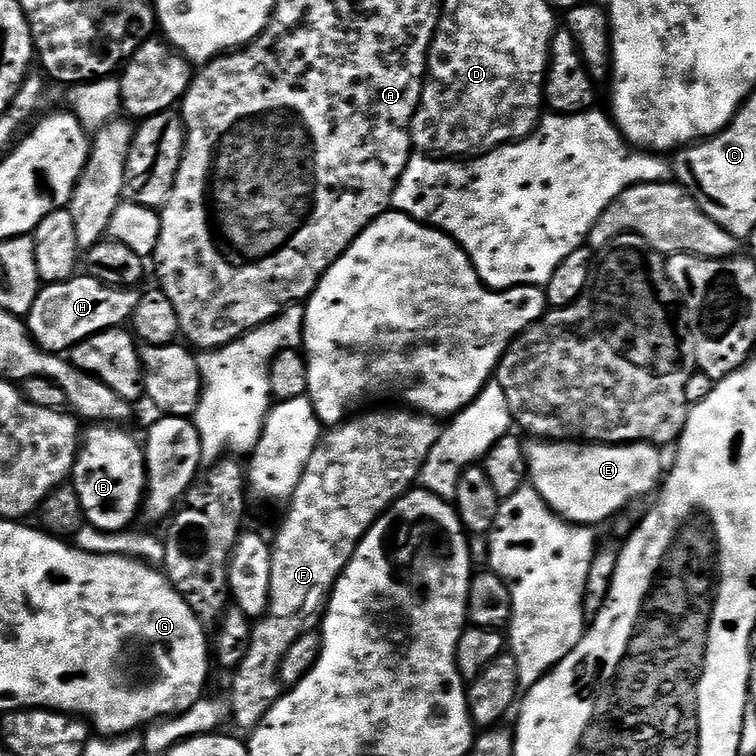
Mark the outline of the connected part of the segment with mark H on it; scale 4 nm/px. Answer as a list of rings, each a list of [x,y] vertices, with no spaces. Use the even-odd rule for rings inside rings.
[[[77,274],[66,282],[44,284],[28,311],[28,332],[42,350],[68,354],[94,334],[127,325],[140,298],[141,293],[136,288],[115,288],[90,274]]]

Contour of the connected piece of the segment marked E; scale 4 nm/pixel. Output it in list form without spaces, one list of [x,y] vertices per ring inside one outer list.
[[[532,438],[523,445],[525,462],[527,464],[527,479],[530,481],[531,487],[538,490],[538,494],[546,502],[546,506],[552,512],[556,512],[564,520],[569,520],[571,524],[583,524],[585,526],[600,526],[603,520],[611,521],[617,514],[623,513],[624,508],[631,500],[636,500],[644,492],[644,452],[646,452],[643,444],[590,444],[587,442],[573,442],[570,440],[542,440]]]

